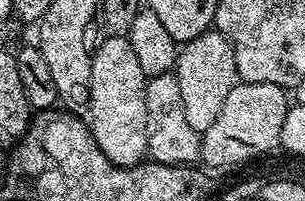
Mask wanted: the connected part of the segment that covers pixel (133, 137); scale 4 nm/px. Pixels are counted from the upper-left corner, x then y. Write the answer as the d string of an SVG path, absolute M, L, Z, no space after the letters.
M107 35L95 47L90 79L88 123L100 150L113 164L133 168L147 159L148 106L146 105L147 77L140 70L140 61L126 36Z

